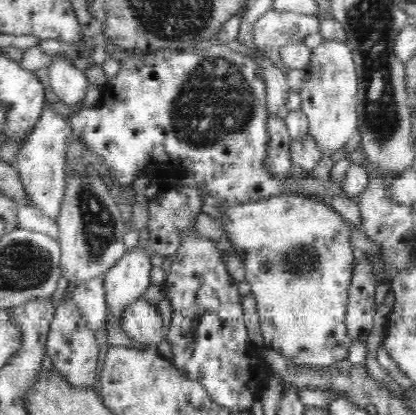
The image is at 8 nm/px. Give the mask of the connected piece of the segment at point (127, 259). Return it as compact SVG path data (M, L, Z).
M136 245L127 249L124 256L117 260L112 268L105 272L105 300L114 324L121 327L121 316L126 306L140 297L144 297L150 287L152 270L150 248Z

